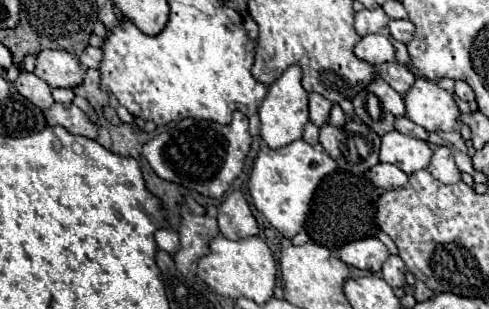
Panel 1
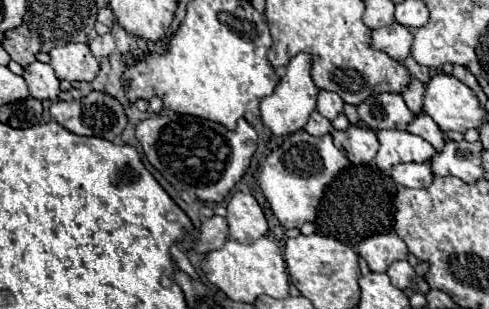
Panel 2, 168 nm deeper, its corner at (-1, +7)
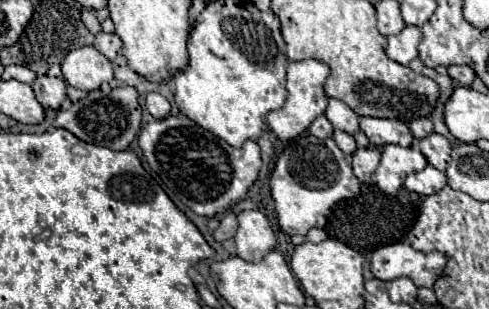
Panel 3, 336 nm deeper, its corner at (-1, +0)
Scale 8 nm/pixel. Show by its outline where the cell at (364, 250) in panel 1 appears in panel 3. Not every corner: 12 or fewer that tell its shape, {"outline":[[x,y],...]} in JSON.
{"outline":[[395,243],[371,255],[381,281],[409,277],[433,287],[443,277],[447,257]]}

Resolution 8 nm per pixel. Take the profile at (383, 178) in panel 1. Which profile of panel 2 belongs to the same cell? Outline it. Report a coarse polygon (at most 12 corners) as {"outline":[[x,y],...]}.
{"outline":[[427,162],[397,164],[389,174],[395,184],[427,188],[433,172]]}

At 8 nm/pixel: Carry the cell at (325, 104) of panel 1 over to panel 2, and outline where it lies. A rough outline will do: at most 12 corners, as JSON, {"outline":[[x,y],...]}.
{"outline":[[319,90],[317,112],[335,120],[343,100],[335,92]]}

